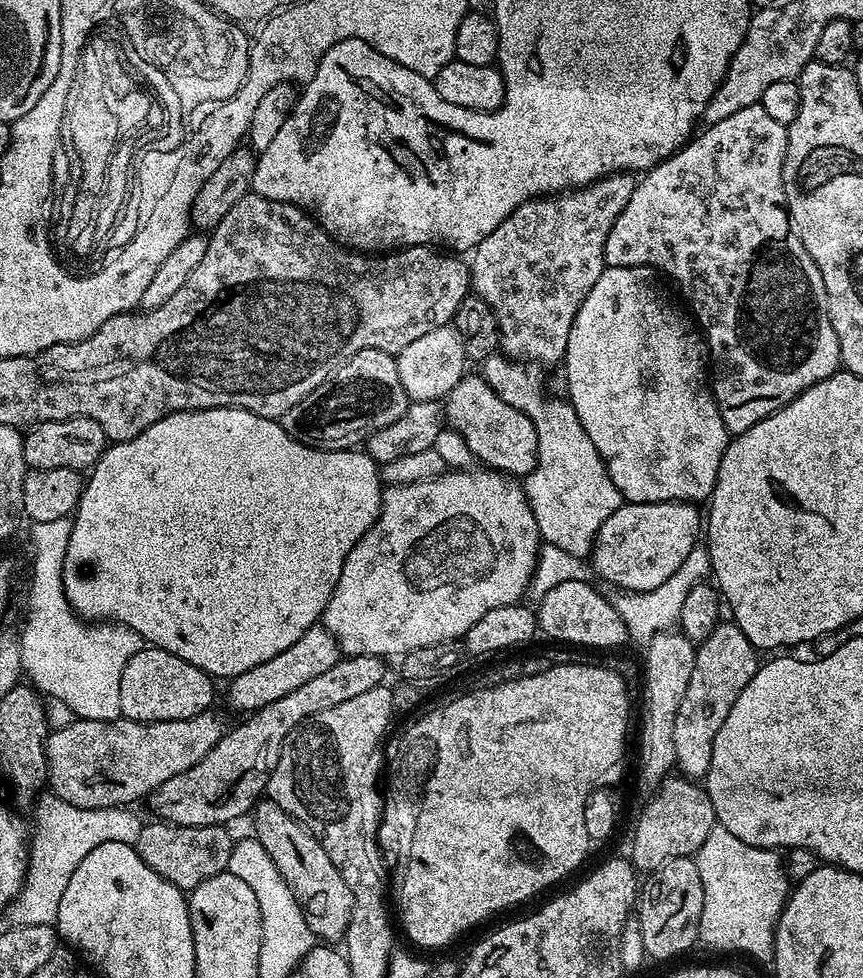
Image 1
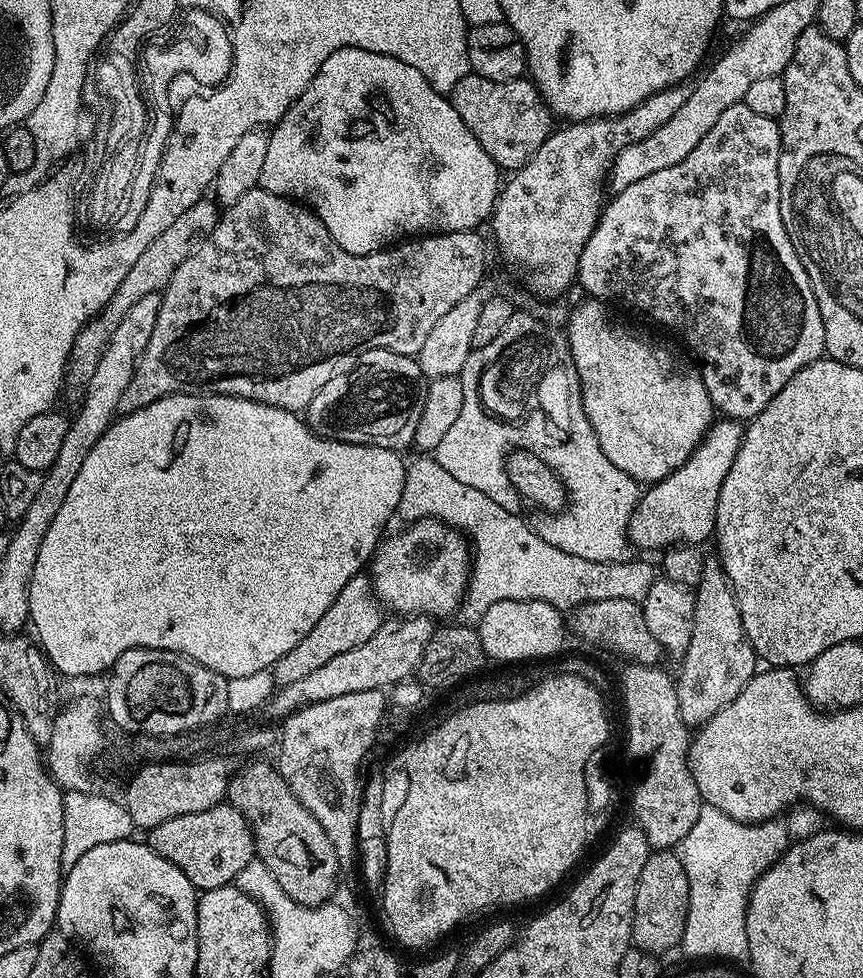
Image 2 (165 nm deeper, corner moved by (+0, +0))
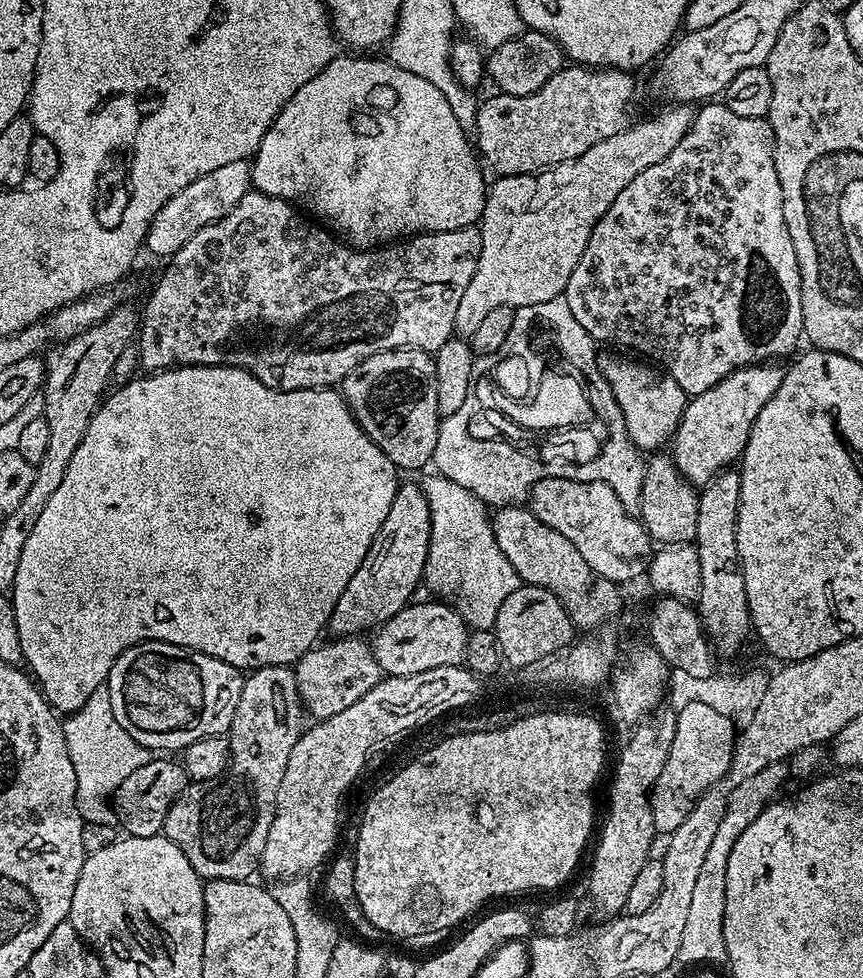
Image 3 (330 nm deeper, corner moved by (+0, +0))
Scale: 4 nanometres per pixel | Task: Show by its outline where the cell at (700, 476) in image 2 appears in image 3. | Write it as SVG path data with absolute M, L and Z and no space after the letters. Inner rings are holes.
M768 362L749 364L746 368L731 372L722 382L710 386L710 390L702 390L702 394L689 399L670 444L672 461L689 484L708 485L718 473L735 465L744 455L750 430L758 414L762 414L762 406L774 398L774 390L778 390L785 374L783 367L772 366Z

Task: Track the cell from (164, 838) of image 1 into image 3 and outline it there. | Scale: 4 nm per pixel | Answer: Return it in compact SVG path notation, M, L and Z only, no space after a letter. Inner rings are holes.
M279 664L258 668L245 679L242 694L238 698L238 710L234 710L232 725L226 733L230 767L220 779L199 779L185 783L180 797L172 803L166 814L162 829L163 836L174 842L182 854L186 854L186 862L194 866L201 881L248 880L251 872L255 873L259 869L260 855L266 846L266 834L270 834L276 813L278 786L282 786L282 774L286 774L286 762L290 762L290 750L294 750L298 742L305 723L303 720L306 720L306 709L300 702L296 674L291 667Z

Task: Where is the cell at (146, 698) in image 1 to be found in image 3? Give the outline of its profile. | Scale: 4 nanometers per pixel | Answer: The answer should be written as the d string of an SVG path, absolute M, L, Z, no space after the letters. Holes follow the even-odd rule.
M146 640L130 646L116 659L106 687L118 726L134 742L156 754L176 754L202 738L227 733L244 681L241 669L218 658L170 642Z

